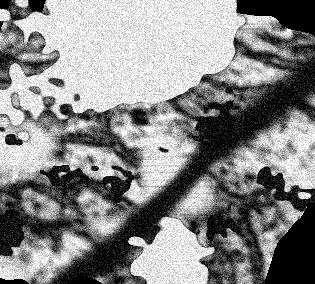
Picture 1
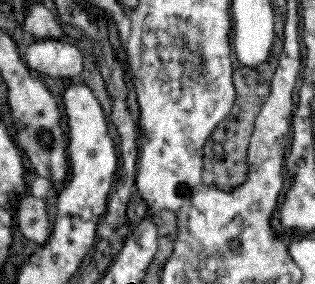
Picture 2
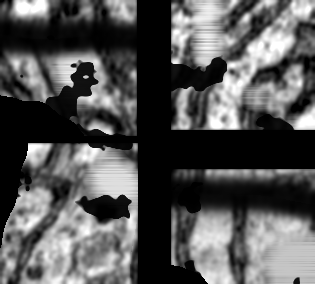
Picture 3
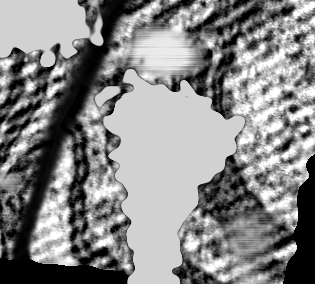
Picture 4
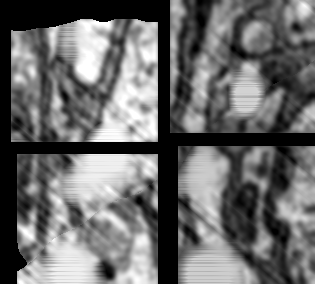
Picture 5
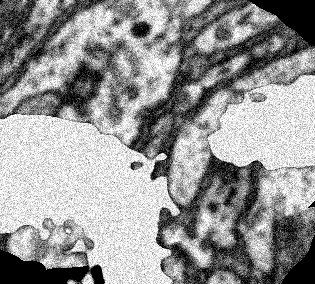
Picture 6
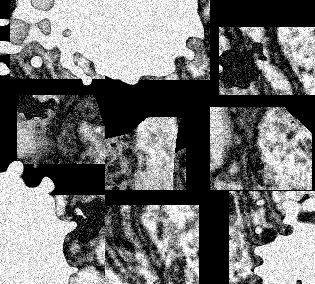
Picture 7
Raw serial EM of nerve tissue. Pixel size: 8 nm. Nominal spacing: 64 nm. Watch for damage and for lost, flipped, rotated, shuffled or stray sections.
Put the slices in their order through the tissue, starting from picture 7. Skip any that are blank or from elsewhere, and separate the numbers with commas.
7, 4, 5, 3, 6, 1, 2

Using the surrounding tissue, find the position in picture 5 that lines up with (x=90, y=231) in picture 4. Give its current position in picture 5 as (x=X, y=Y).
(x=196, y=7)

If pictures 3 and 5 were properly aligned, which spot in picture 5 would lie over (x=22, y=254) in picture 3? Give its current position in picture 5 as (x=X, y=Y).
(x=68, y=212)

